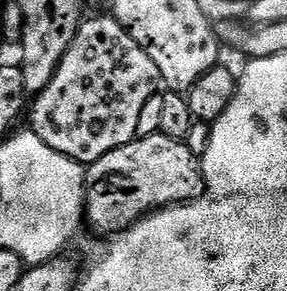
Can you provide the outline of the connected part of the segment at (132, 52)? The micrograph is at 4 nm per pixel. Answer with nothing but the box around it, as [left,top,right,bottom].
[27,18,160,165]

